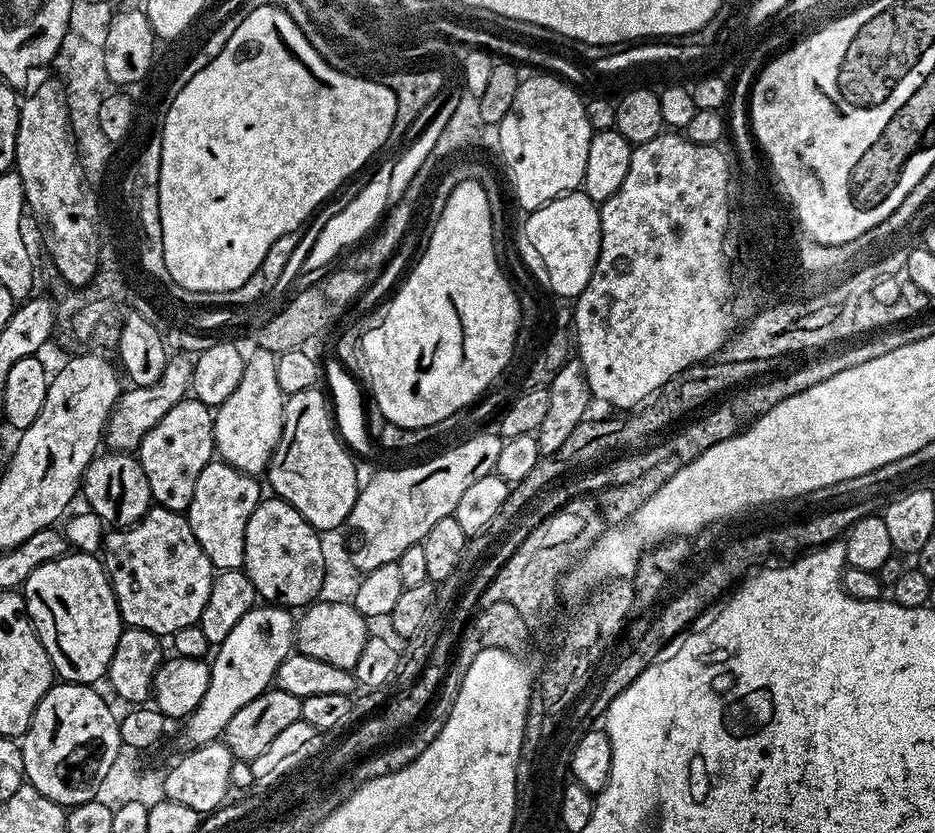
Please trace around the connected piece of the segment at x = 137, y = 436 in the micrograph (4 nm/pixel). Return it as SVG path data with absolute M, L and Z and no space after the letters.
M176 354L171 357L158 382L154 386L132 386L121 391L120 399L112 407L112 416L108 419L106 444L109 449L118 452L132 452L139 449L142 438L177 402L189 395L192 382L193 361L187 355Z

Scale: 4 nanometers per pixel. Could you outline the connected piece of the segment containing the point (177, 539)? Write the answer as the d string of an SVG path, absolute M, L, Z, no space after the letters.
M153 506L132 527L109 531L103 537L102 563L125 625L150 631L159 638L170 638L182 626L199 624L202 610L206 610L206 598L210 598L214 569L202 546L198 546L185 513Z

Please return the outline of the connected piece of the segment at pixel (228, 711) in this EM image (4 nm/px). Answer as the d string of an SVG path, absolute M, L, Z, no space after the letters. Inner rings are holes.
M257 606L249 610L245 616L234 625L234 630L226 634L224 641L215 649L214 655L210 660L212 673L210 674L210 686L206 686L206 694L202 702L183 721L184 733L180 740L185 745L185 749L201 748L203 744L211 744L219 741L226 730L226 722L246 706L246 702L254 702L258 694L267 692L273 687L276 671L287 656L294 652L294 616L289 609L283 606Z

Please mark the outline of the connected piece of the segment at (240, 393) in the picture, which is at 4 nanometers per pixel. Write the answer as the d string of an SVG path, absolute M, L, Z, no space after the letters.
M257 347L251 351L245 357L242 379L237 389L217 407L213 424L217 455L240 472L258 476L267 469L280 440L286 397L278 384L275 353Z

